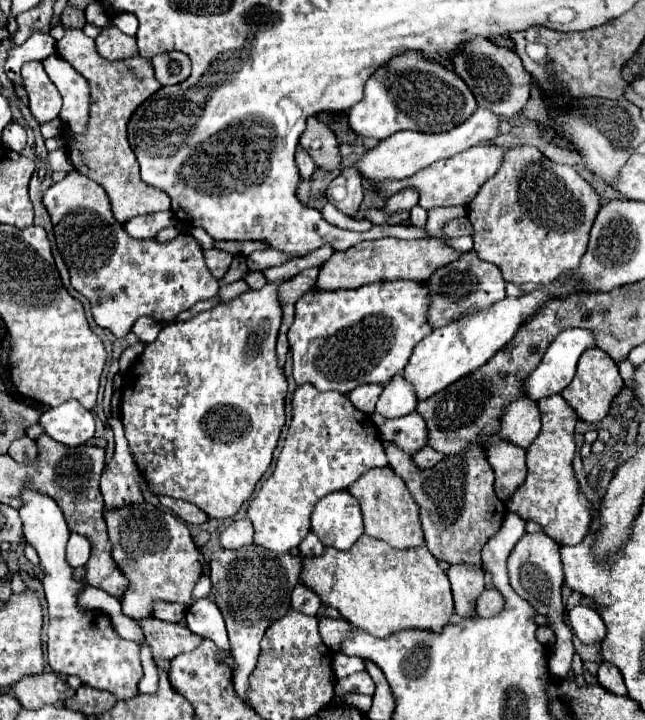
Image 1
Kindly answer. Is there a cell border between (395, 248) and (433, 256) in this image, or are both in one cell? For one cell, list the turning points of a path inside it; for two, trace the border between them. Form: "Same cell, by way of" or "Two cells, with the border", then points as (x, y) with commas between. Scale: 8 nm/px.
Same cell, by way of (414, 252)

